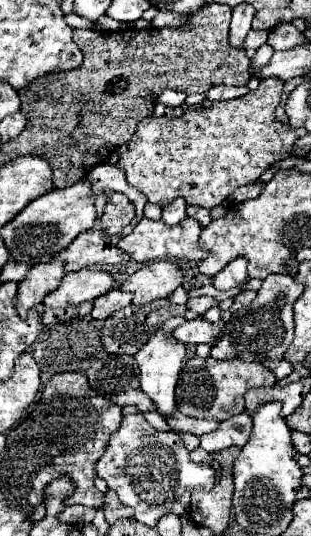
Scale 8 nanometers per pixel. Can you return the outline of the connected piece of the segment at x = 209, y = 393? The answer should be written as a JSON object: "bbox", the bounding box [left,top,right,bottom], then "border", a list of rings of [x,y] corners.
{"bbox":[176,356,276,422],"border":[[[192,356],[182,366],[180,380],[176,386],[176,402],[178,402],[178,410],[186,416],[214,418],[222,422],[242,412],[242,398],[246,390],[260,386],[274,386],[274,384],[276,384],[274,374],[260,362],[246,362],[240,358],[214,360],[212,356],[210,358]]]}

